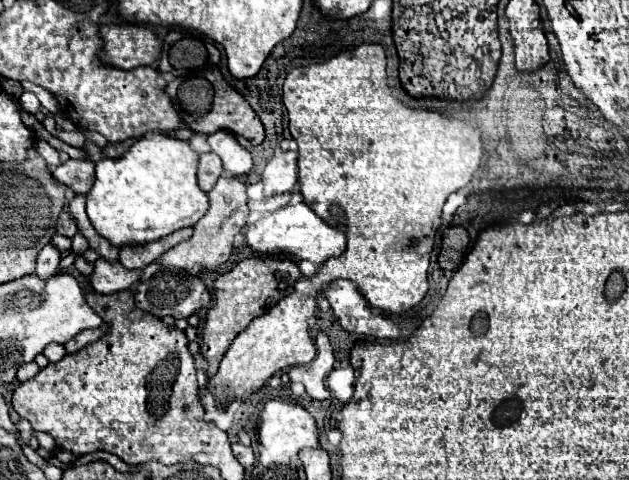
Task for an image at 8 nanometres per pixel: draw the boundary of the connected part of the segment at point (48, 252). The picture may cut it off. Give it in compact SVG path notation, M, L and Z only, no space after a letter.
M52 244L44 246L36 258L36 276L48 280L58 272L58 264L60 264L60 252Z

